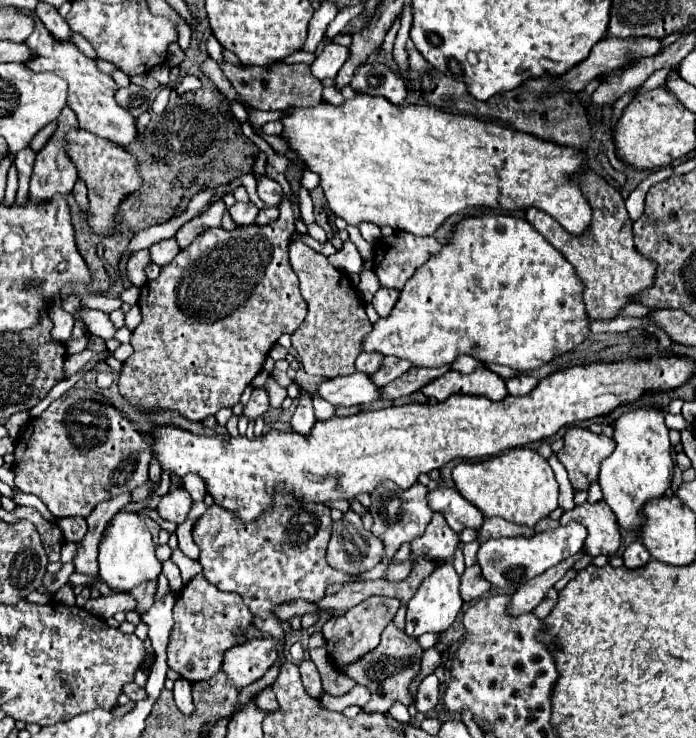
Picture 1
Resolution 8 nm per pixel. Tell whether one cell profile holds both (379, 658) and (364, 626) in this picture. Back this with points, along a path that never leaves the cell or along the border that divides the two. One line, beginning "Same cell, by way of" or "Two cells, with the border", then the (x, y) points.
Two cells, with the border (342, 671), (345, 671), (347, 666), (350, 666), (350, 663), (355, 663), (363, 658), (365, 654), (377, 648), (380, 644), (383, 630), (392, 621)

